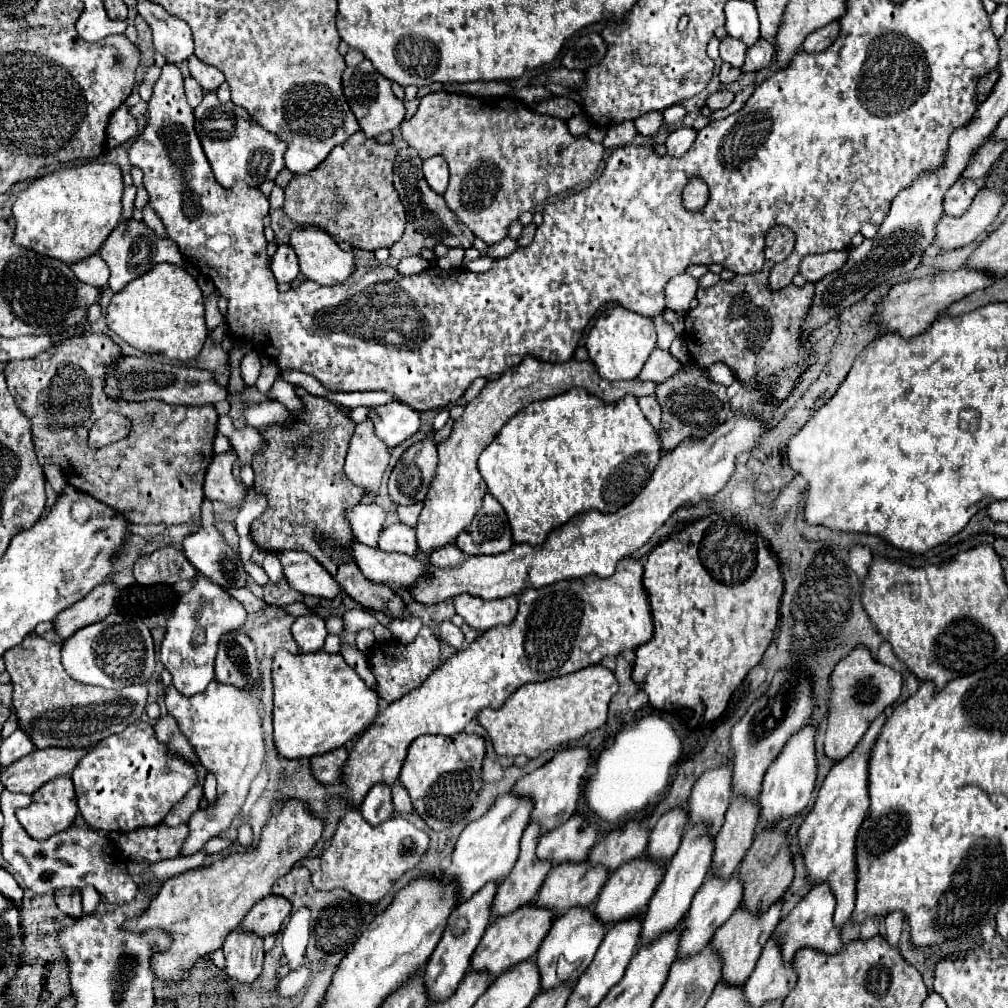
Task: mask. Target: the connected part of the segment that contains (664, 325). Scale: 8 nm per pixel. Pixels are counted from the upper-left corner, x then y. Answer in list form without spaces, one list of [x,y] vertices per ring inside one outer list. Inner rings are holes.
[[[664,310],[658,312],[658,316],[652,316],[652,322],[658,332],[658,348],[668,350],[674,340],[672,340],[672,326],[664,320]]]

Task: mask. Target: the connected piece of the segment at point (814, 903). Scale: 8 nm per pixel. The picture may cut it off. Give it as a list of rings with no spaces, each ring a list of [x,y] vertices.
[[[826,884],[814,886],[802,898],[802,902],[784,920],[780,920],[780,924],[776,926],[776,930],[772,934],[772,938],[780,946],[782,960],[790,962],[794,958],[794,954],[802,948],[812,948],[812,950],[818,950],[824,954],[838,954],[842,950],[842,942],[840,942],[840,930],[832,924],[832,914],[834,914],[834,896],[830,892],[830,888]]]

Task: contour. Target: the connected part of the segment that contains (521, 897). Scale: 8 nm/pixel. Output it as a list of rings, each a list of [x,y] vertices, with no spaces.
[[[528,824],[520,838],[520,854],[516,866],[510,876],[498,886],[494,902],[492,902],[492,918],[508,916],[518,908],[530,904],[538,894],[546,874],[550,872],[550,864],[536,858],[536,844],[540,838],[538,824]]]

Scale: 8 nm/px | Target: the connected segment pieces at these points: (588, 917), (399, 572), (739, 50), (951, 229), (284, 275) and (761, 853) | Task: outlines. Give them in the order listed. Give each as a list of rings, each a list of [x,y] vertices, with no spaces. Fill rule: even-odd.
[[[572,908],[570,912],[558,916],[552,922],[550,932],[542,940],[542,944],[540,944],[540,948],[538,948],[536,956],[534,956],[534,962],[536,962],[538,972],[540,972],[540,992],[552,990],[558,984],[562,984],[558,980],[558,976],[556,976],[556,964],[558,964],[560,958],[566,958],[568,962],[578,962],[578,968],[566,980],[566,984],[574,984],[574,980],[578,980],[578,976],[586,970],[586,964],[590,964],[590,960],[594,958],[602,938],[604,938],[604,926],[594,918],[594,912],[590,908]]]
[[[352,542],[354,560],[368,580],[374,580],[376,584],[396,584],[400,588],[414,584],[422,572],[426,572],[428,562],[418,560],[416,556],[406,554],[386,554],[378,548],[370,548],[358,542]]]
[[[726,36],[722,42],[720,42],[720,58],[724,62],[728,62],[730,66],[736,66],[736,68],[742,68],[744,64],[744,54],[746,54],[746,44],[736,40],[736,38],[730,38]]]
[[[982,188],[962,216],[958,218],[942,216],[934,236],[934,246],[938,248],[938,254],[944,254],[974,242],[986,230],[986,226],[994,222],[1004,202],[1006,202],[1006,196],[998,194],[992,188]]]
[[[280,244],[274,258],[272,258],[272,272],[276,276],[276,280],[282,282],[292,282],[300,268],[298,268],[298,258],[294,256],[292,248],[288,244]]]
[[[778,826],[770,828],[770,830],[762,830],[754,838],[750,850],[746,852],[746,856],[738,868],[738,880],[742,882],[742,888],[744,888],[740,908],[750,912],[752,916],[760,916],[774,902],[778,902],[782,898],[782,894],[786,892],[786,888],[790,886],[792,876],[794,876],[794,868],[790,864],[790,850],[786,844],[786,832],[784,830],[778,832],[778,830],[780,830]]]

